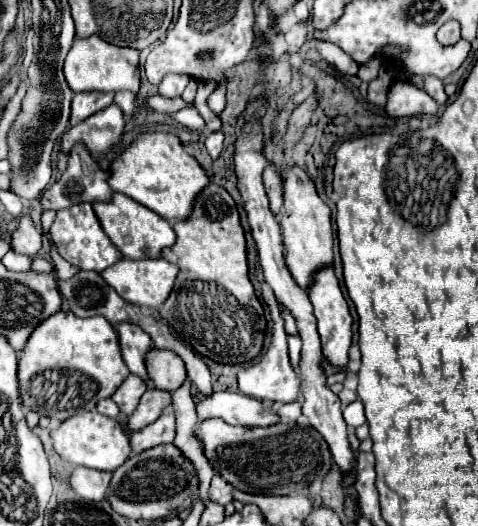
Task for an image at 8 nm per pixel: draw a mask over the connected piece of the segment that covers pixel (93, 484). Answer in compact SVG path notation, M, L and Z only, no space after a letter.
M76 467L70 477L70 486L84 500L104 500L112 474L86 467Z

